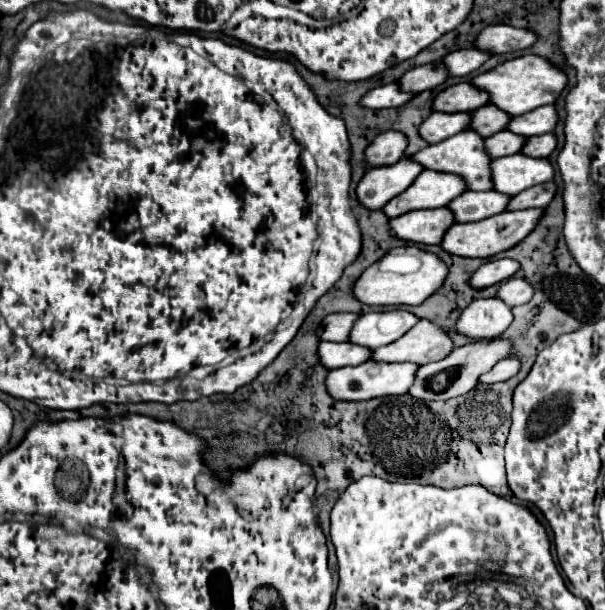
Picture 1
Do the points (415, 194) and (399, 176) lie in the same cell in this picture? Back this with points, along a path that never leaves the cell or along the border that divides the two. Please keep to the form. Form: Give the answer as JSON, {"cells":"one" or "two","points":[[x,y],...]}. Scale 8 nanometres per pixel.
{"cells":"two","points":[[382,210],[383,206],[389,203],[389,200],[395,199],[395,196],[409,188],[413,180],[424,169]]}

